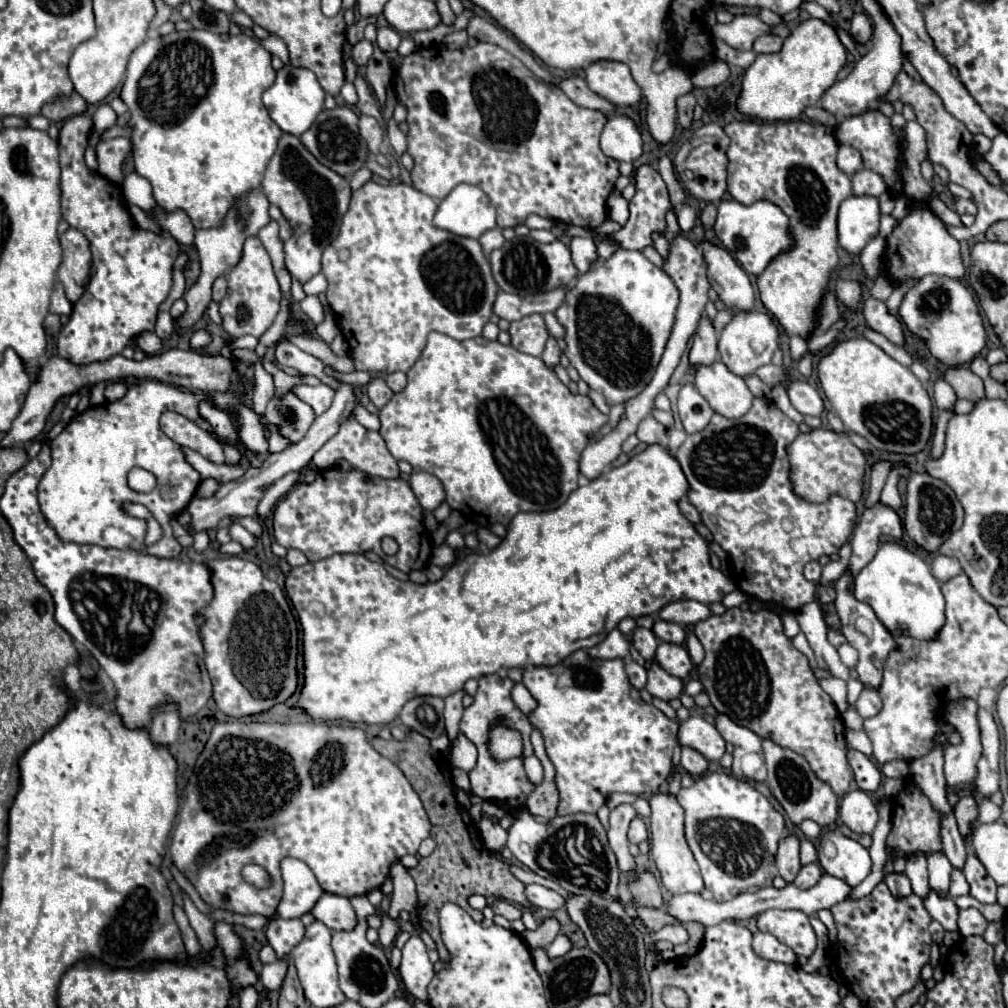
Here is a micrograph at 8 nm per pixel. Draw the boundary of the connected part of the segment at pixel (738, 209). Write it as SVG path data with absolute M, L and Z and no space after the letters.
M725 200L719 204L719 214L715 220L715 236L719 238L721 246L731 252L731 256L737 260L737 264L747 274L761 274L763 268L779 254L791 248L793 240L789 234L789 218L781 212L779 206L767 200L759 200L751 206L743 206L735 200Z

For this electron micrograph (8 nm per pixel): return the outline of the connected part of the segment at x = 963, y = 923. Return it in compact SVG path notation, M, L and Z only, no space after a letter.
M967 908L967 910L959 910L959 932L963 936L981 936L987 928L987 920L983 918L983 914L975 908Z

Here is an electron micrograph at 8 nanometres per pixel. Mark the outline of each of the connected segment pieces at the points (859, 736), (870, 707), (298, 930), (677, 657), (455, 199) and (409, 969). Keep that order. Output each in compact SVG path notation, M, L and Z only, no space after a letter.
M849 730L847 732L847 746L871 746L871 740L867 738L867 734L861 730L861 732L855 732L855 730Z
M863 688L857 704L855 704L855 710L859 712L861 718L871 718L875 714L879 714L881 710L881 698L879 698L879 692L875 688Z
M271 918L267 924L267 940L273 946L273 950L277 952L277 956L289 954L301 940L305 934L305 926L299 918Z
M661 642L653 660L649 660L649 664L655 660L657 660L657 664L661 664L661 668L665 672L669 672L671 676L677 676L681 680L685 680L693 670L693 662L689 658L689 652L685 650L685 646L679 646L679 644Z
M459 184L449 192L449 196L445 196L439 202L439 208L437 208L435 218L433 218L433 226L447 230L447 232L453 232L457 236L479 238L483 232L497 226L495 224L495 208L481 188L471 186L471 184Z
M413 934L407 940L407 944L403 946L403 960L399 966L399 976L411 996L429 1004L427 986L433 980L435 972L433 972L431 960L427 956L427 948L417 934Z

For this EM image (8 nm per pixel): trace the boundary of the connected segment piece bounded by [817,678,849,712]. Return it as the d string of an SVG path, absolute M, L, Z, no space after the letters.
M819 678L817 682L819 682L819 686L831 696L831 700L833 700L833 704L837 706L839 712L845 712L845 710L849 708L845 682L841 682L841 680L837 680L837 678Z

